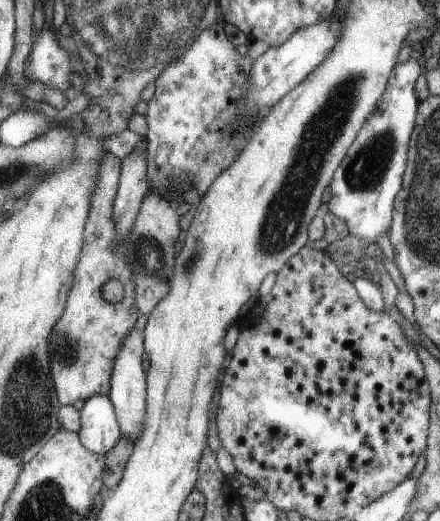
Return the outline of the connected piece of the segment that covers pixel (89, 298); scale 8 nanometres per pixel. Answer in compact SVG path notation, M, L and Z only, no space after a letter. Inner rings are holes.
M107 152L99 163L98 188L91 200L82 253L74 271L74 285L67 296L62 316L54 325L48 345L50 373L55 381L55 389L58 390L59 402L63 406L71 406L77 400L84 401L96 394L107 395L110 392L114 361L122 349L123 340L130 335L140 315L134 305L134 282L126 257L127 240L121 243L115 241L113 206L121 171L122 161ZM110 279L116 279L123 286L123 297L117 303L107 303L101 296L101 287Z

